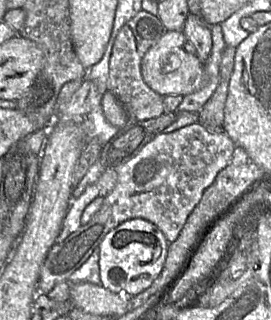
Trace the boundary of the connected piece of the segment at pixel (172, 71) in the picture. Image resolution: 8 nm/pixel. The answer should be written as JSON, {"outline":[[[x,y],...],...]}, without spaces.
{"outline":[[[168,31],[144,55],[141,73],[145,83],[161,96],[188,95],[206,84],[205,65],[188,46],[182,31]]]}

